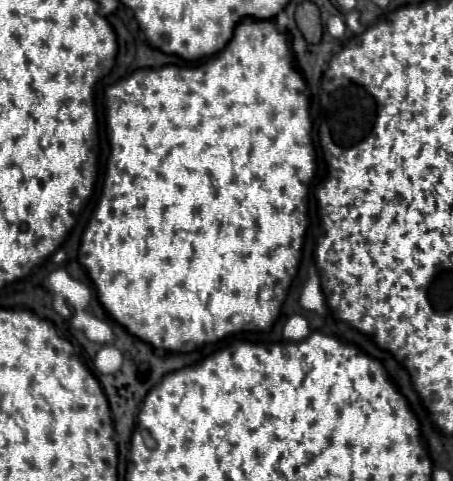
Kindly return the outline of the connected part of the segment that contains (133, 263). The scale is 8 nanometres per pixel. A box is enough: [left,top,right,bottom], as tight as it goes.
[78,19,314,353]

